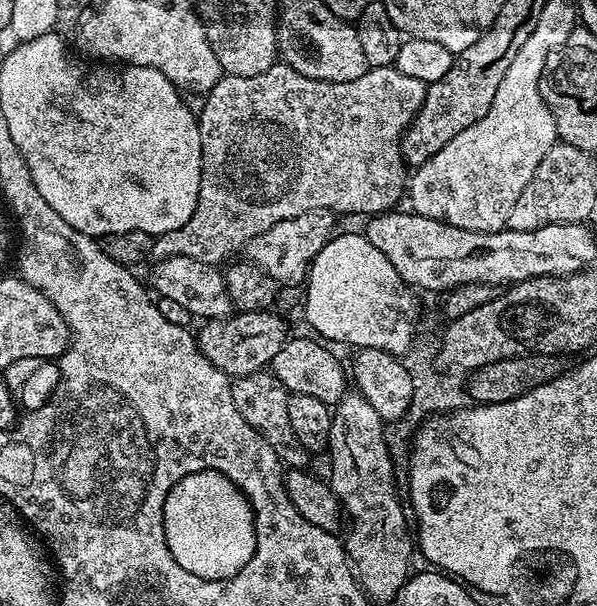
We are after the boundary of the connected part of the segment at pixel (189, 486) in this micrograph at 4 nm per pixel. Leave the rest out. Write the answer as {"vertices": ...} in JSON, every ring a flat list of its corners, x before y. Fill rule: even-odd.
{"vertices":[[214,469,190,473,170,488,162,508,162,526,166,546,168,551,172,551,172,559,176,559,176,563,180,563,184,571,205,581,224,581,236,575,254,554,254,513,250,510,250,502,246,500,242,490,235,487,223,473]]}

